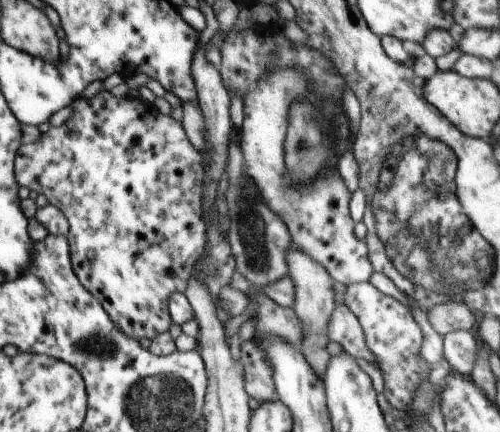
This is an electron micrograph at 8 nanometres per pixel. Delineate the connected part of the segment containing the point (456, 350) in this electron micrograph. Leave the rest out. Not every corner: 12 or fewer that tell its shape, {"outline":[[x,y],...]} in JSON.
{"outline":[[470,331],[442,338],[442,362],[469,375],[478,342]]}

